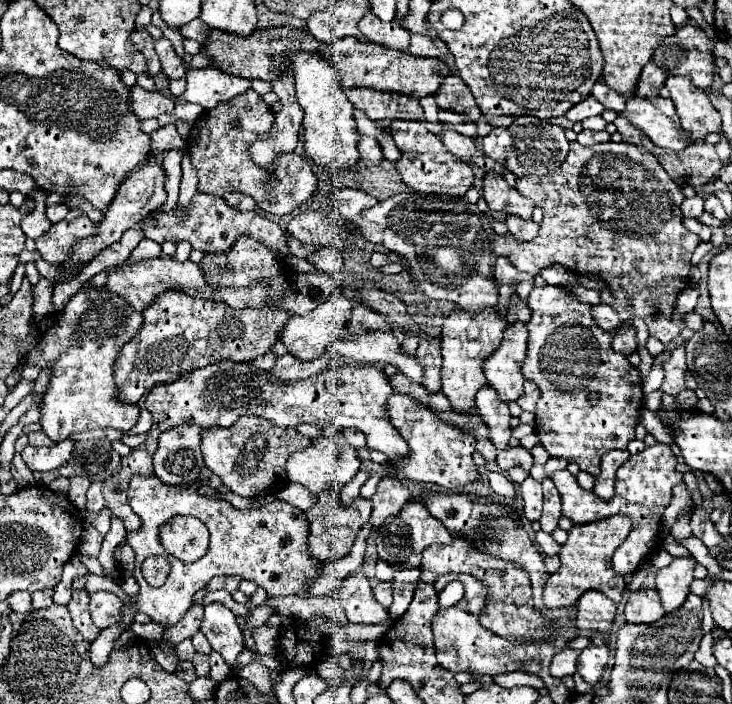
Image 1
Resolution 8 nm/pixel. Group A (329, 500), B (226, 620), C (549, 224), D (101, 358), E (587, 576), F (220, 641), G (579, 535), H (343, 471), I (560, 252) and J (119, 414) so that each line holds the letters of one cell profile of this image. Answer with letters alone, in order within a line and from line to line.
A
B F
C I
D J
E G
H

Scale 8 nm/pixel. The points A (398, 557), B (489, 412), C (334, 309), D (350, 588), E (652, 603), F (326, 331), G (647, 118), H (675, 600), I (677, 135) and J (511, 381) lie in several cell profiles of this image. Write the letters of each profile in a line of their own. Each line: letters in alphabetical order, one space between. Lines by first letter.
A
B
C F
D
E
G I
H
J

